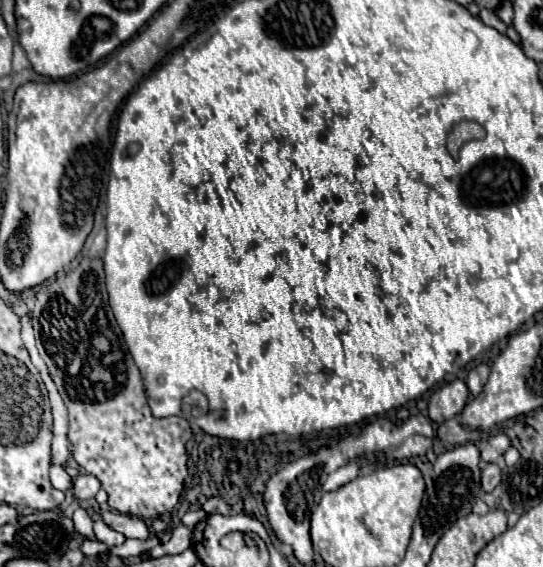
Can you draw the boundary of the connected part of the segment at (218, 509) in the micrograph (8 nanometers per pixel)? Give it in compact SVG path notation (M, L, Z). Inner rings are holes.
M211 497L207 499L201 509L207 513L207 515L215 515L215 513L221 513L221 515L227 515L229 513L229 505L221 499L221 497Z

